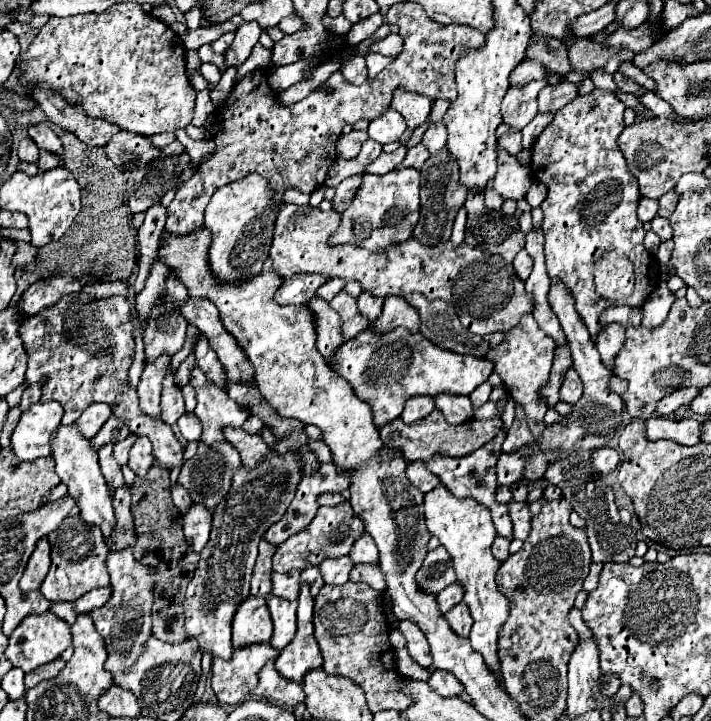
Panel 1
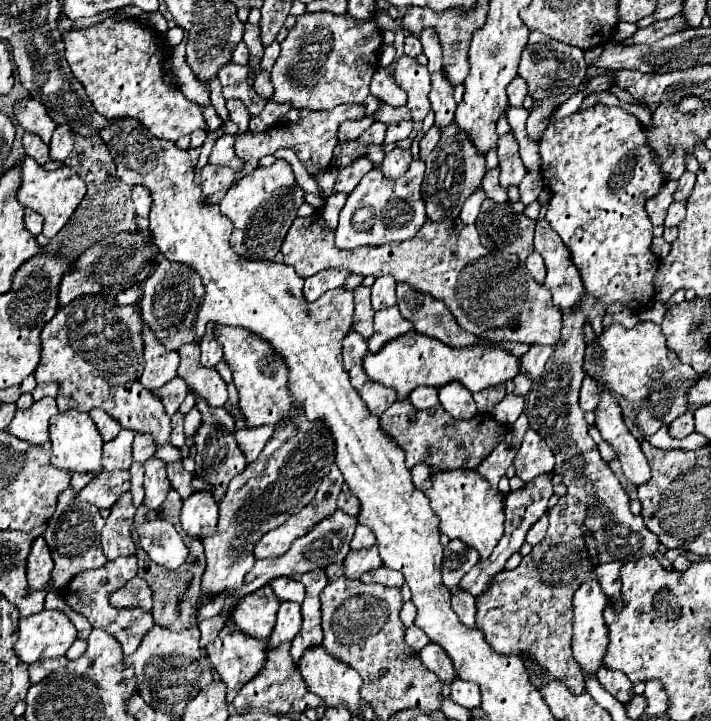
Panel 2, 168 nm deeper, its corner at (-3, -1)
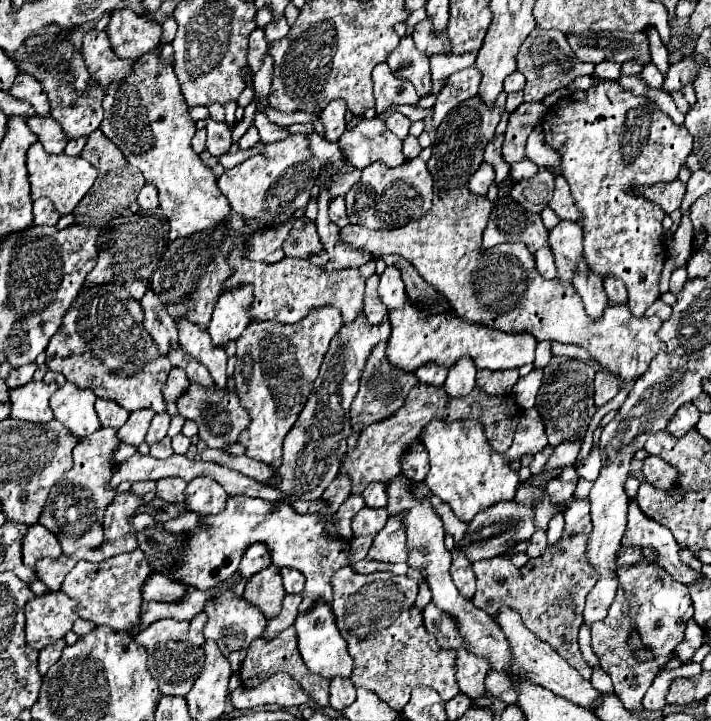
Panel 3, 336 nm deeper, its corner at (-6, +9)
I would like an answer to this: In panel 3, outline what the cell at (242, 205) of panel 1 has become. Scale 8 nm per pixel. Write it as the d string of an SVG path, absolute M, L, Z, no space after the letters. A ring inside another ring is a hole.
M291 134L281 142L265 144L263 152L237 164L219 178L219 190L227 196L231 208L245 216L247 224L255 222L277 226L285 224L297 208L307 206L311 188L321 172L321 162L309 150L309 138L305 134Z

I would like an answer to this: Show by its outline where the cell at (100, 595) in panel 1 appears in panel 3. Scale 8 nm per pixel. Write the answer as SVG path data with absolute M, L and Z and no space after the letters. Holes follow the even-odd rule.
M151 574L143 586L143 600L155 600L155 602L181 602L185 596L185 584L177 584L169 580L163 574Z

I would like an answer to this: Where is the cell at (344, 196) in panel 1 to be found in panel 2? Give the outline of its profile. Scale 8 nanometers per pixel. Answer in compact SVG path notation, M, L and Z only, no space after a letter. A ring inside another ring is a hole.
M334 192L332 196L328 196L326 206L324 206L324 210L322 210L322 218L326 220L326 224L330 226L330 230L334 230L334 228L338 226L338 214L340 214L340 210L342 210L346 198L348 198L348 196L342 194L342 192Z

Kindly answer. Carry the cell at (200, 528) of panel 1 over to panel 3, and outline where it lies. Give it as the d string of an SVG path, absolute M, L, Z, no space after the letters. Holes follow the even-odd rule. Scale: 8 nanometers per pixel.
M197 476L195 480L191 480L185 494L187 508L199 516L221 512L227 500L227 492L223 490L223 486L207 476Z

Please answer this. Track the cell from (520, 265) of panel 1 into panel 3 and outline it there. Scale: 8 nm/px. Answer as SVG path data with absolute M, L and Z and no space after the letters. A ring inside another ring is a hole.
M545 244L543 248L539 248L539 252L535 254L537 260L537 270L543 278L555 278L557 276L557 268L555 268L555 256L551 252L551 248Z

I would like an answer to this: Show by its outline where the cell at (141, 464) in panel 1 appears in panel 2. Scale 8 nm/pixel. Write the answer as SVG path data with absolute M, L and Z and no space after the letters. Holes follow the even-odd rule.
M150 456L144 462L144 488L146 488L144 504L152 510L158 508L164 502L166 492L170 488L170 480L166 476L166 462L164 460Z

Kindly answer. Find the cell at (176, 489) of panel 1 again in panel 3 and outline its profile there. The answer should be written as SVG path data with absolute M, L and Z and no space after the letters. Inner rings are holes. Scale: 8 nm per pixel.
M169 436L151 446L151 456L153 456L153 458L163 460L163 458L169 458L171 454L173 454L173 448L171 448L171 438L169 438Z

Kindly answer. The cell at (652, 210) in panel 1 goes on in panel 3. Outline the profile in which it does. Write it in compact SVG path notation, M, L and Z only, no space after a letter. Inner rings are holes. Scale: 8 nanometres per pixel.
M675 180L673 184L653 184L649 188L645 188L645 198L659 202L661 208L671 214L673 210L677 210L685 198L687 186L681 180Z

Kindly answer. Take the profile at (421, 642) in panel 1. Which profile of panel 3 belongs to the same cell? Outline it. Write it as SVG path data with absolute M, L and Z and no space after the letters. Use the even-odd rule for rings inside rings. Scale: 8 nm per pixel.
M455 650L457 652L457 682L463 694L467 694L471 700L487 696L485 692L485 676L489 672L489 662L481 656L469 654L467 650Z

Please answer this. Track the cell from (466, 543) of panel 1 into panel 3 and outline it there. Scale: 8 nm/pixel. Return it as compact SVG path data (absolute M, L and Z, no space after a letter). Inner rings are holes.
M431 420L421 432L421 444L429 452L431 470L425 476L425 484L435 496L445 500L459 520L471 522L481 508L489 508L501 500L513 500L519 476L511 470L505 454L499 454L487 442L481 422L477 420Z

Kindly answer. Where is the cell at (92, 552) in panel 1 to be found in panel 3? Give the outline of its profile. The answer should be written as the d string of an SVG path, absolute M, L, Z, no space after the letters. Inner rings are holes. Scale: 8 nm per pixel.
M99 428L93 436L81 440L73 450L73 468L65 472L49 490L47 502L39 516L39 524L57 534L63 554L71 554L81 546L97 548L103 540L103 512L113 500L115 490L109 480L113 476L113 452L119 448L117 428Z

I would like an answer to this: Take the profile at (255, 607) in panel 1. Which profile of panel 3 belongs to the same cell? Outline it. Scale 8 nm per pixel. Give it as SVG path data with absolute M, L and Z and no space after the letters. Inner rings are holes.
M271 564L257 572L255 576L251 576L245 586L243 598L249 600L251 604L257 604L263 610L265 618L277 616L281 612L281 600L285 598L279 568Z

